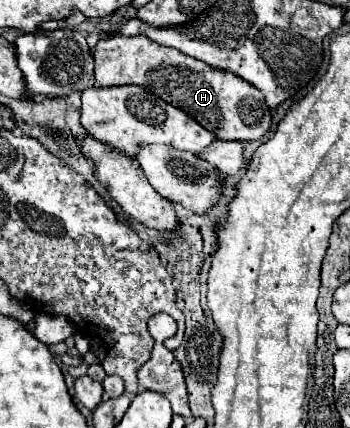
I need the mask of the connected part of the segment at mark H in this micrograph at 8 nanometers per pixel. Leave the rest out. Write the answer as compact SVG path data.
M105 37L95 47L95 87L117 87L117 85L141 85L185 111L205 129L213 131L217 139L225 141L255 141L269 133L271 111L267 109L263 95L247 85L243 79L229 71L215 69L193 57L183 55L177 49L161 47L151 39L137 37Z

